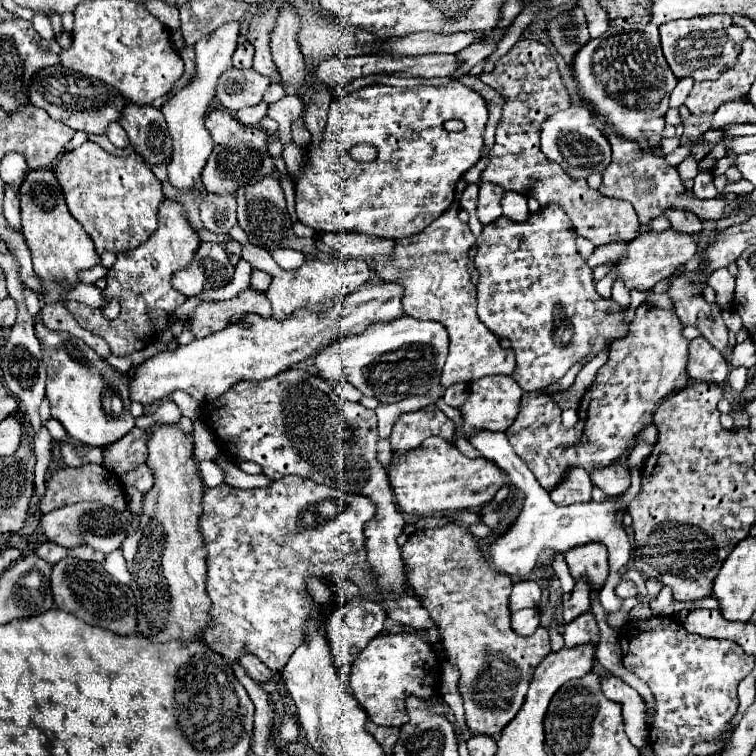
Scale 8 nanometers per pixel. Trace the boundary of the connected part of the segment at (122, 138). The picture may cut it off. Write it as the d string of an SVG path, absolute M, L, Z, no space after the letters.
M114 123L112 127L108 127L106 135L108 135L108 139L110 139L116 147L120 147L120 149L124 149L124 147L128 147L128 145L130 145L128 135L124 133L124 129L122 129L122 125L120 125L120 123Z

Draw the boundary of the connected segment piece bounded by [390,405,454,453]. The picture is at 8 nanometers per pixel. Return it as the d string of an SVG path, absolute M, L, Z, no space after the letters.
M430 405L422 411L402 415L390 435L392 449L406 453L406 449L414 449L420 441L438 435L442 439L450 439L454 435L454 423L438 411L436 405Z

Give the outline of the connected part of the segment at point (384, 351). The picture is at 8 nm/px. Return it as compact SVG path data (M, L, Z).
M408 315L388 323L372 323L362 335L344 335L312 357L318 375L328 383L350 383L380 403L398 403L412 395L424 395L440 383L448 355L448 333L436 321L420 321Z

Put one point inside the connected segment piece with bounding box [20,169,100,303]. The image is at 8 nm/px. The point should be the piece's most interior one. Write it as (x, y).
(60, 247)

